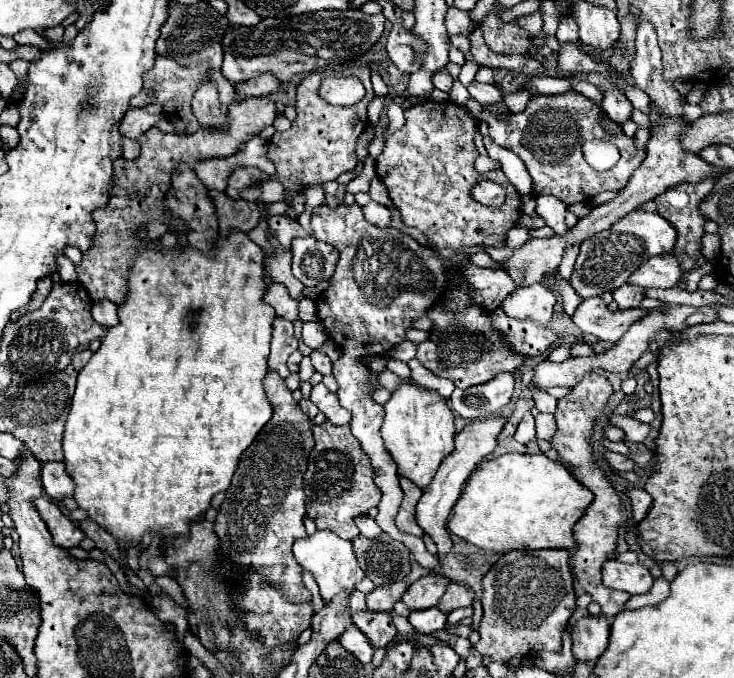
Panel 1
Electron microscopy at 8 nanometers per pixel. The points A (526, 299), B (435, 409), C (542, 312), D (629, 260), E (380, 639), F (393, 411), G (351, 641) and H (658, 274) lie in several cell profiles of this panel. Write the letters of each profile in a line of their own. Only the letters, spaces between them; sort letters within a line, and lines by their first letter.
A C
B F
D
E
G
H

